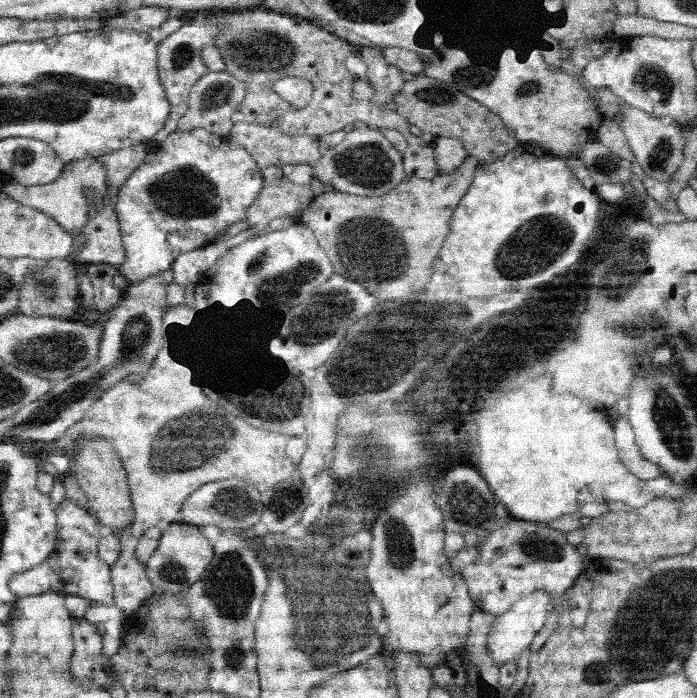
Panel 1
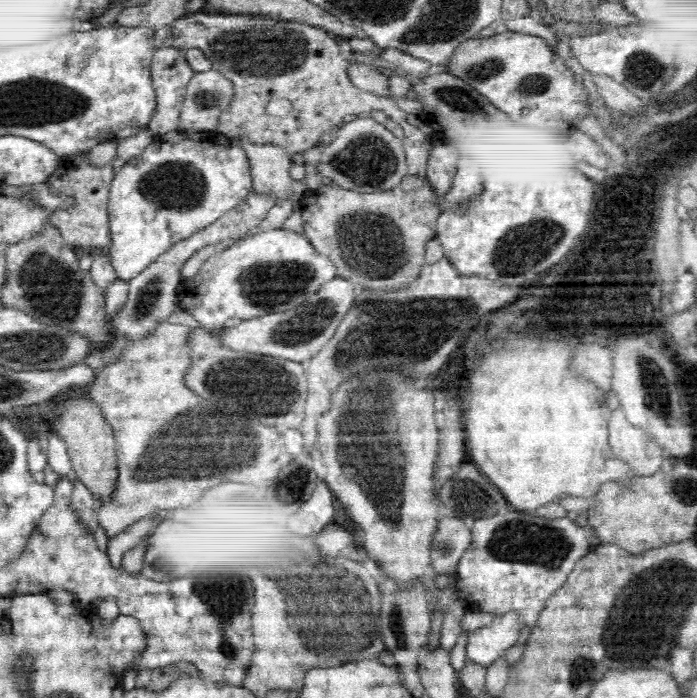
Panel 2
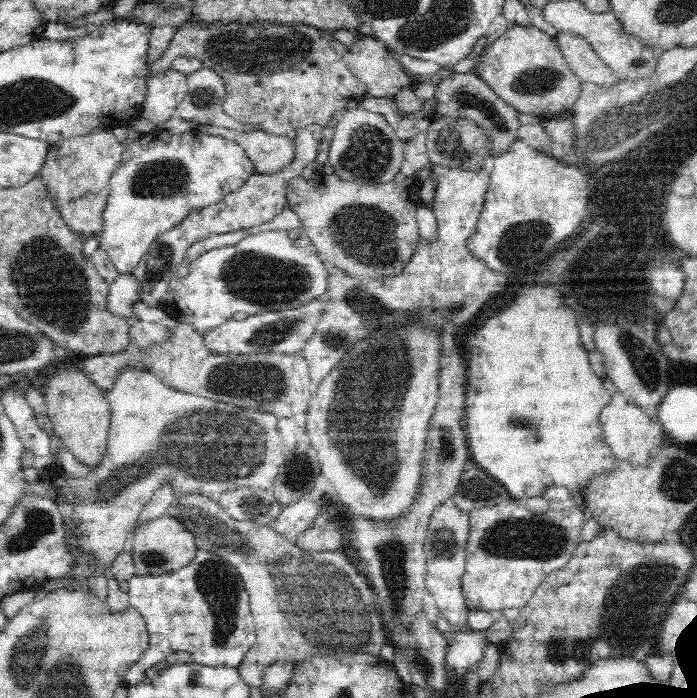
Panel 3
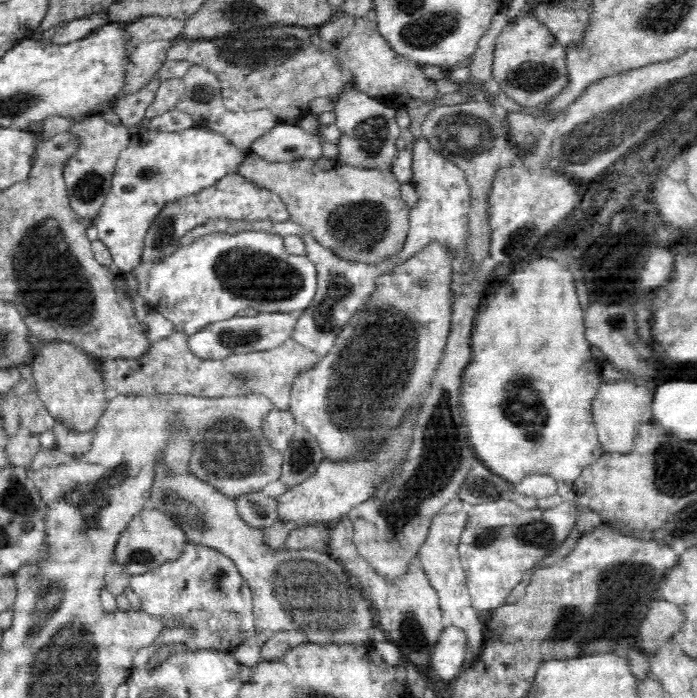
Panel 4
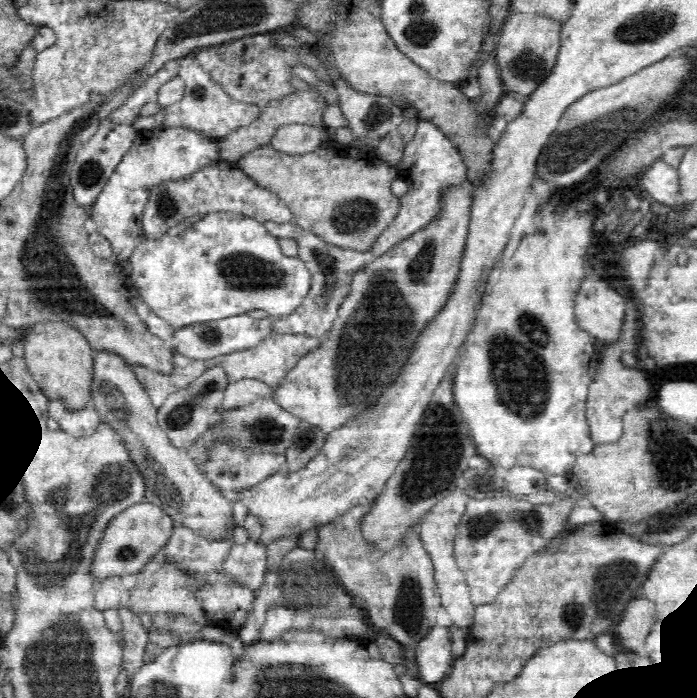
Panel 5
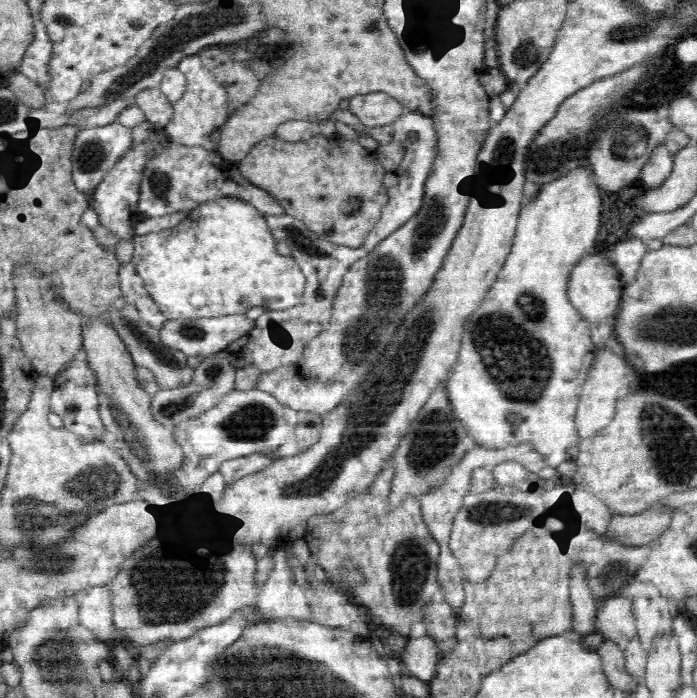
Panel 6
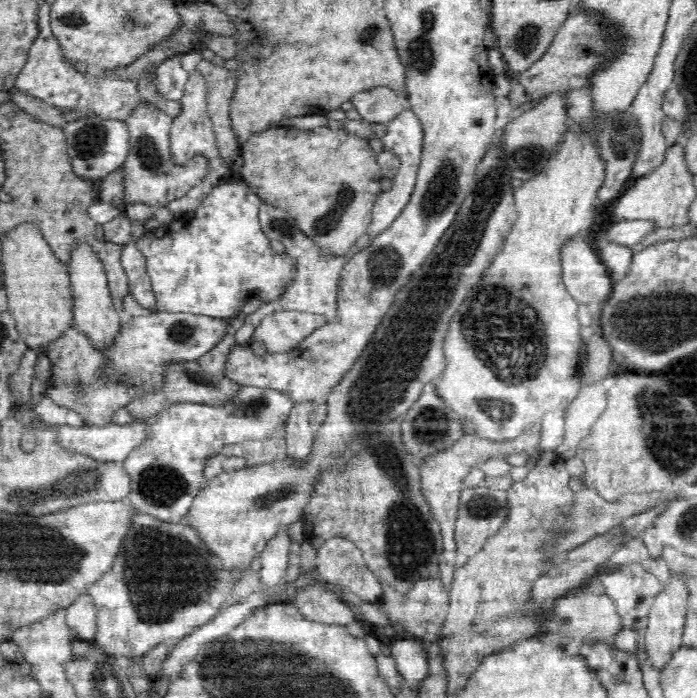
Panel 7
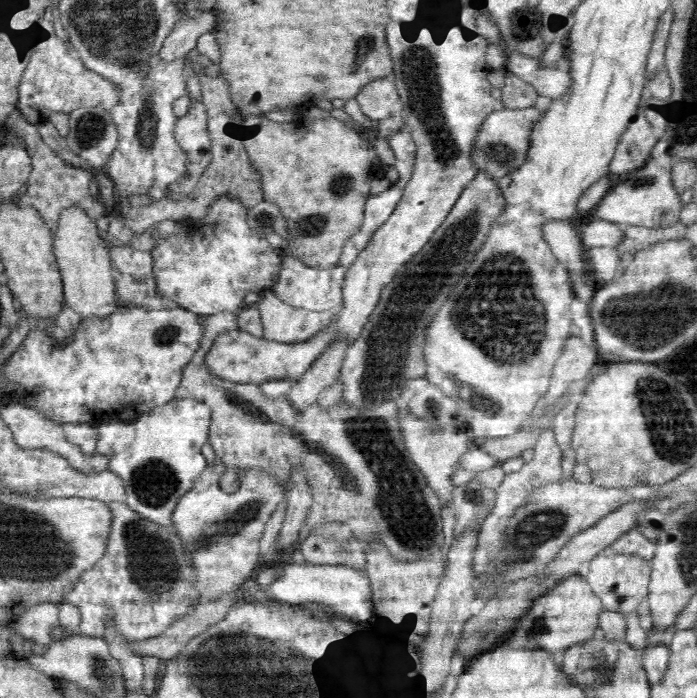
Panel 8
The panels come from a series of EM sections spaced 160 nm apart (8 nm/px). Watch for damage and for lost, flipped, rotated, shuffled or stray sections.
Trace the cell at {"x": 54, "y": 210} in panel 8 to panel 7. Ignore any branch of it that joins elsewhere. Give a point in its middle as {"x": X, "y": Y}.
{"x": 44, "y": 190}

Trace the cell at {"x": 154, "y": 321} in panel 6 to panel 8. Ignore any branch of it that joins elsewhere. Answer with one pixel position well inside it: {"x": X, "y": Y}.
{"x": 125, "y": 261}

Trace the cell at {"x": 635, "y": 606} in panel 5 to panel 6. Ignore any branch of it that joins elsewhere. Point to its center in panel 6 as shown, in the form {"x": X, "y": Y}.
{"x": 617, "y": 620}

